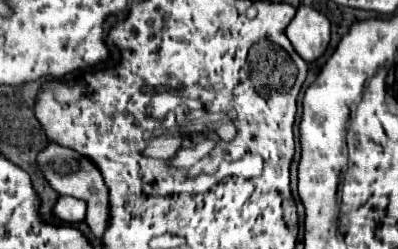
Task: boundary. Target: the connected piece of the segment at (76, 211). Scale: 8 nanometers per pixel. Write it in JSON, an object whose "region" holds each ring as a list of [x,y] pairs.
{"region":[[[61,196],[53,206],[53,216],[63,222],[81,222],[85,218],[85,202],[71,196]]]}

